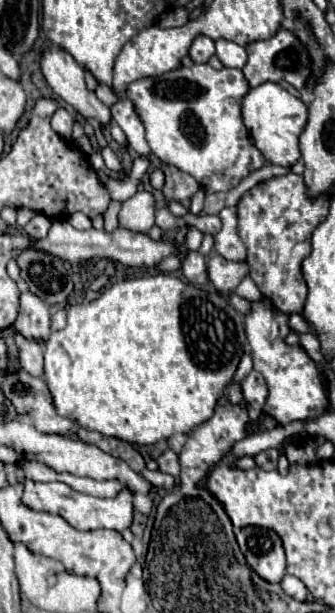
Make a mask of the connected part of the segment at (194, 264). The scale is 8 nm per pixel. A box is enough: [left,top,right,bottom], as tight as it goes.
[182,253,208,285]

